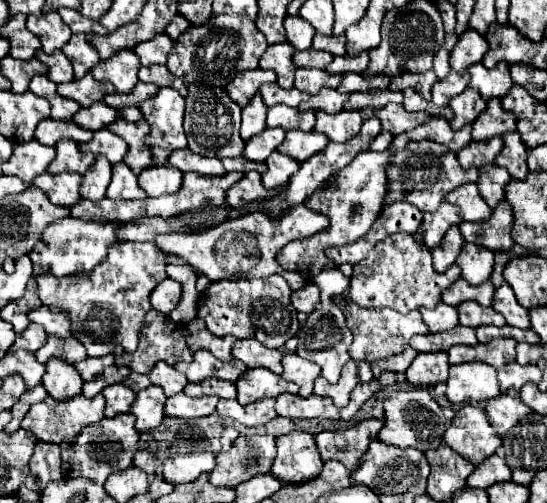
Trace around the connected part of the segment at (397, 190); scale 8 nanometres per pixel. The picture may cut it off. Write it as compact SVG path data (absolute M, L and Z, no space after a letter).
M409 142L409 146L401 150L397 158L393 158L393 166L387 170L387 180L389 194L385 196L385 202L405 198L407 202L413 202L413 206L417 206L421 212L435 212L451 190L467 182L477 182L479 170L461 168L457 154L447 146L441 146L437 142Z

